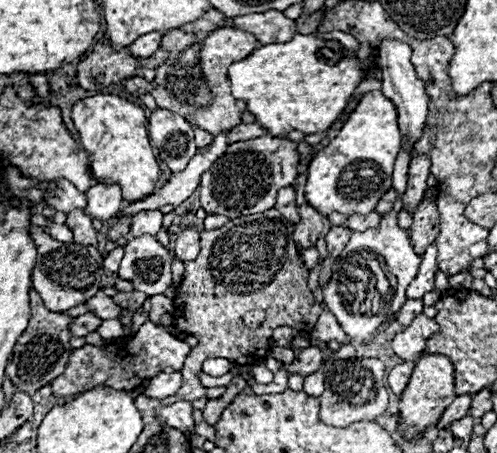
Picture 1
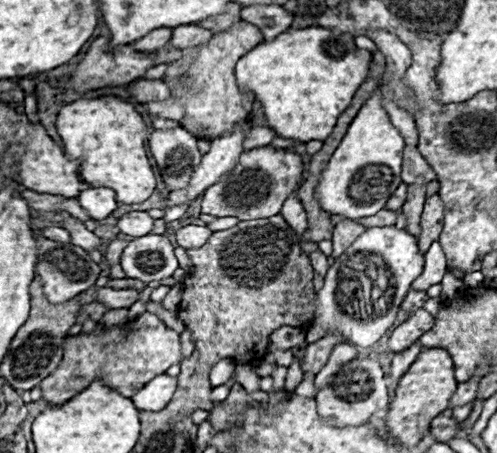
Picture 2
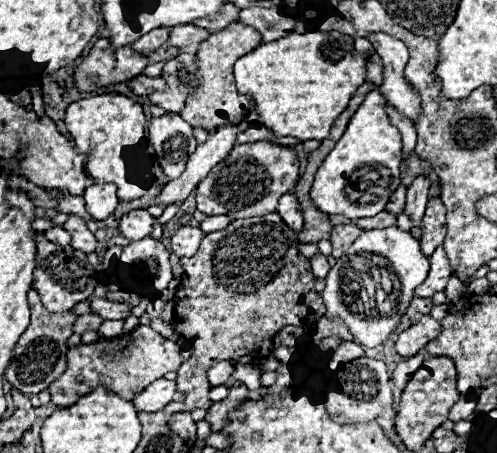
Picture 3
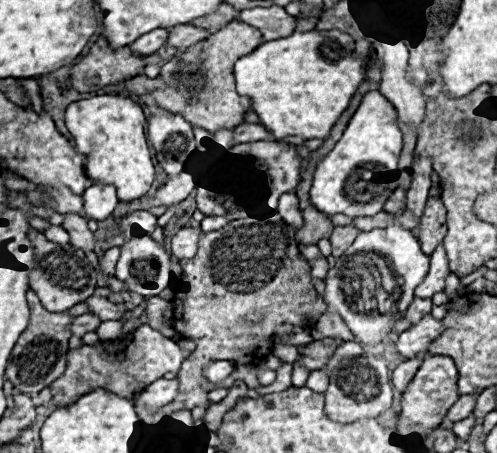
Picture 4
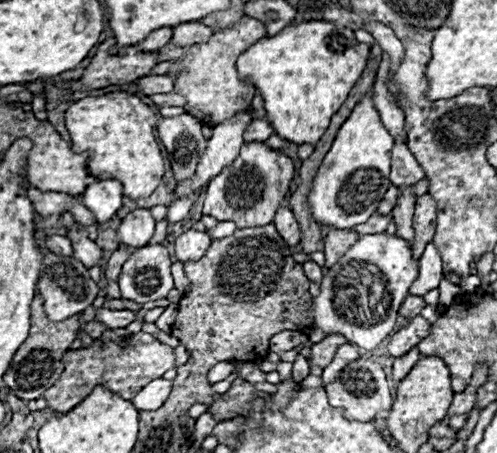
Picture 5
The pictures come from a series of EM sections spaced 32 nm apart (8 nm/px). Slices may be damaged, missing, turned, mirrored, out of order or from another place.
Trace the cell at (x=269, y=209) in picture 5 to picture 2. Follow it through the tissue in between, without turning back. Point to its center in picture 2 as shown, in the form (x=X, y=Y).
(x=254, y=190)

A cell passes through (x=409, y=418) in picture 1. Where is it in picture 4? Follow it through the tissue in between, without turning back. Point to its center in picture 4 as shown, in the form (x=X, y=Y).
(x=432, y=392)

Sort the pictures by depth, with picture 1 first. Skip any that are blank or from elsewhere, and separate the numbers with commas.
1, 4, 3, 2, 5

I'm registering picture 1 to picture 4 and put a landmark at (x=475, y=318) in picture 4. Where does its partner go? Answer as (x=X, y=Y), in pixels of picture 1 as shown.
(x=466, y=317)

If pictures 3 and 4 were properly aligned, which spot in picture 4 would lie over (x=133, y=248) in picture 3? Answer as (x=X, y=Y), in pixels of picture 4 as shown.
(x=133, y=248)

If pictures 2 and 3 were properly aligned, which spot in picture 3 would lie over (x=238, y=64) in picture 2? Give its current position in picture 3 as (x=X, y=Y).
(x=236, y=64)

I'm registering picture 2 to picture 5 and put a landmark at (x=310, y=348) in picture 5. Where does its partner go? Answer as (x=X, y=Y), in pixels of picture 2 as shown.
(x=306, y=350)

